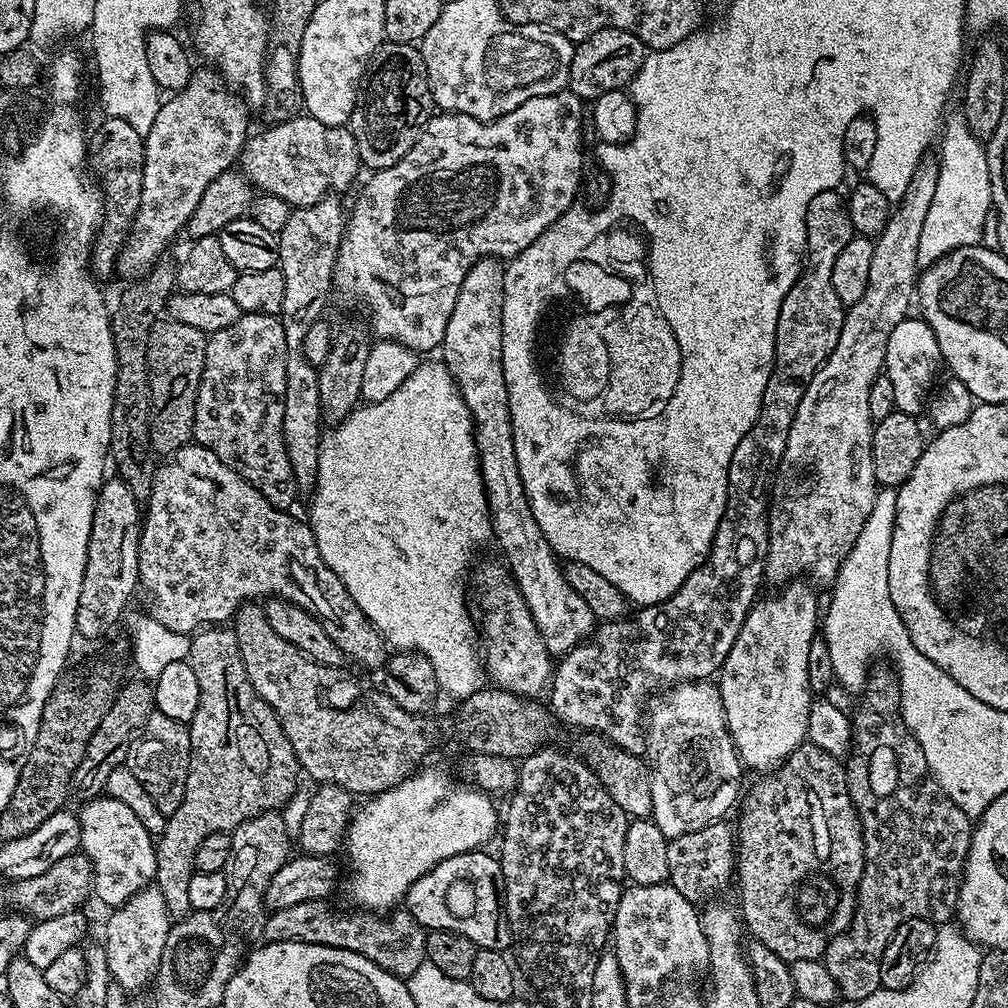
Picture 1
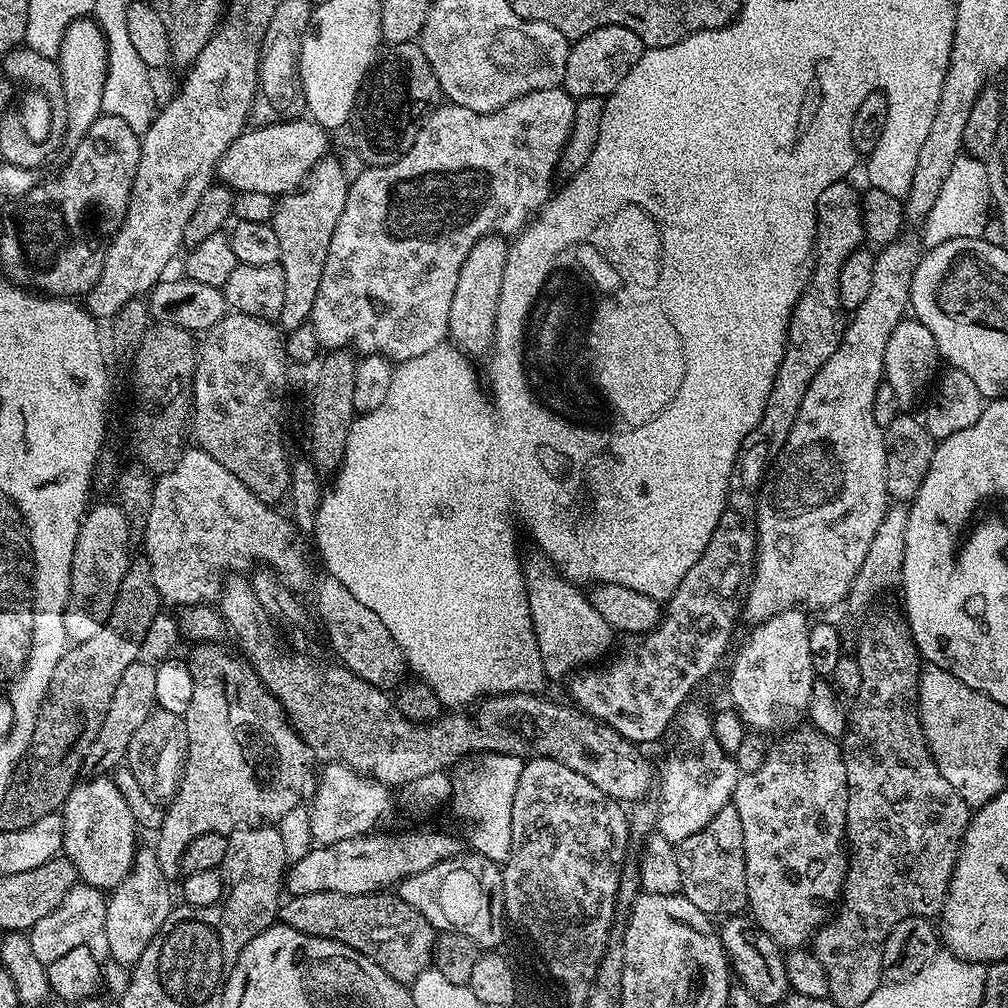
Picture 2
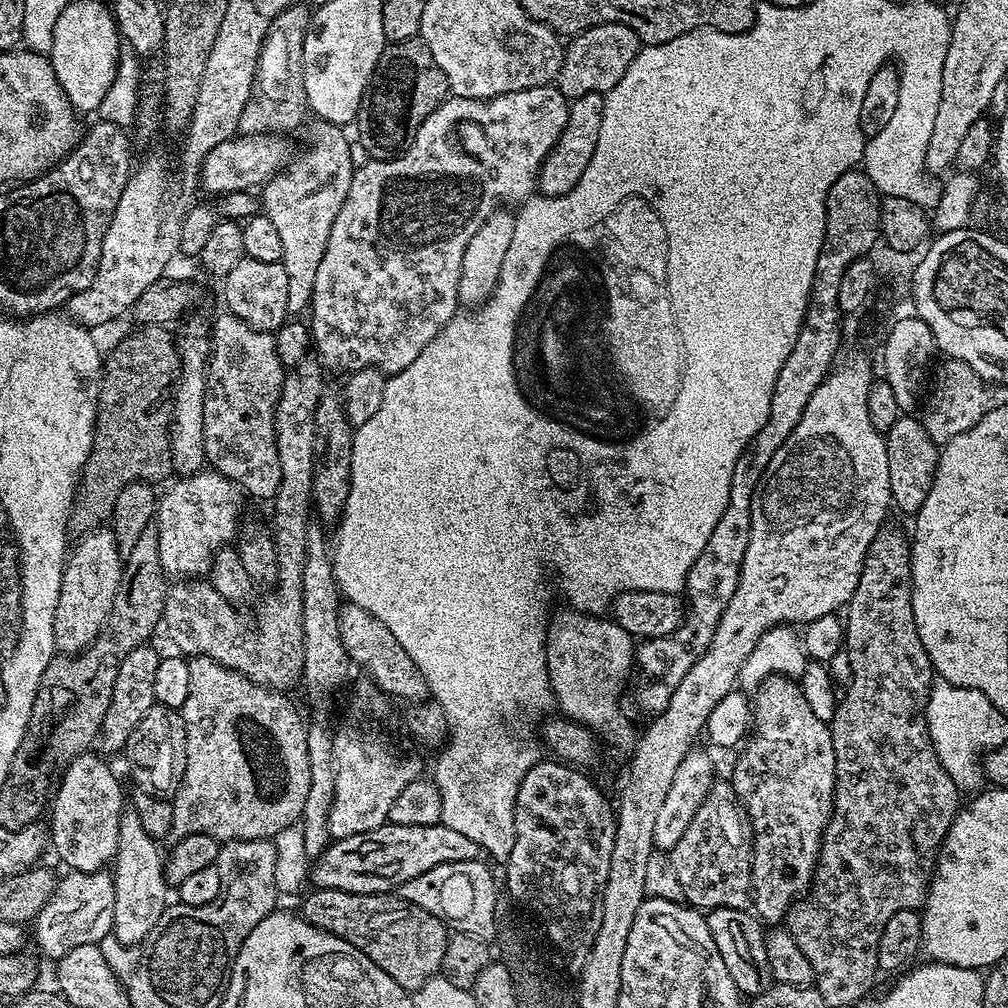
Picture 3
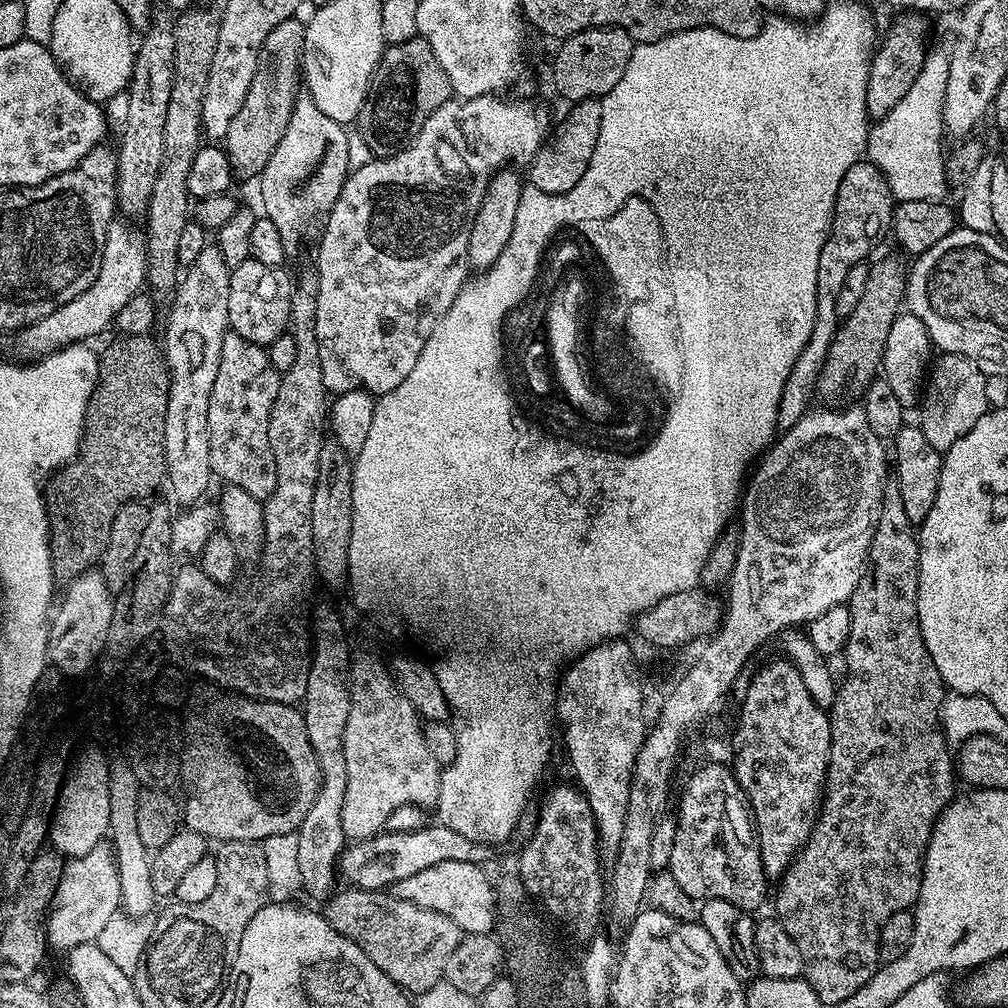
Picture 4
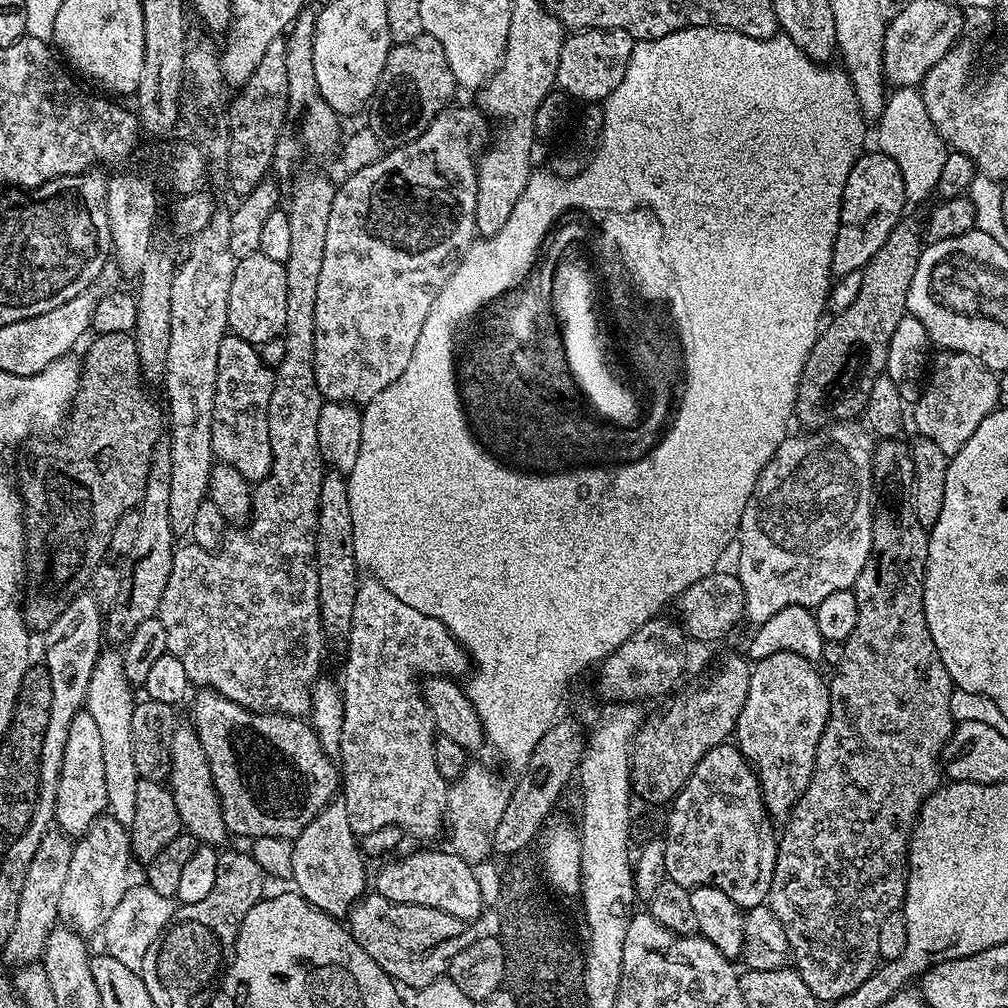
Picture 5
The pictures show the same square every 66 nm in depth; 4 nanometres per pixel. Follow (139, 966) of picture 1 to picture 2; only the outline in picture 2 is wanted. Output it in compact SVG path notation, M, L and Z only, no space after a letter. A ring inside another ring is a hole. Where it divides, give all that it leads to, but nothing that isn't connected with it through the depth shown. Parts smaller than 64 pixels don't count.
M141 847L136 854L135 865L127 880L123 880L117 888L111 889L107 897L106 918L102 940L108 943L108 952L113 961L125 966L135 965L142 958L146 946L160 933L162 922L171 914L174 907L172 896L168 893L169 880L162 874L162 866L158 866L156 853L151 847Z

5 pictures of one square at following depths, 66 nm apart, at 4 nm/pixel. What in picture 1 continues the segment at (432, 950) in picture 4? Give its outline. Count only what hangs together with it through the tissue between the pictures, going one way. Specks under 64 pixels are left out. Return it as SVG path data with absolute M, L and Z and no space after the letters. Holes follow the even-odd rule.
M324 900L298 902L298 906L286 906L286 910L268 912L262 936L265 941L310 942L318 946L345 948L370 958L370 962L382 966L382 970L401 978L412 976L414 970L426 962L426 929L406 910L392 910L387 914L348 911L352 912L332 912L331 906Z

